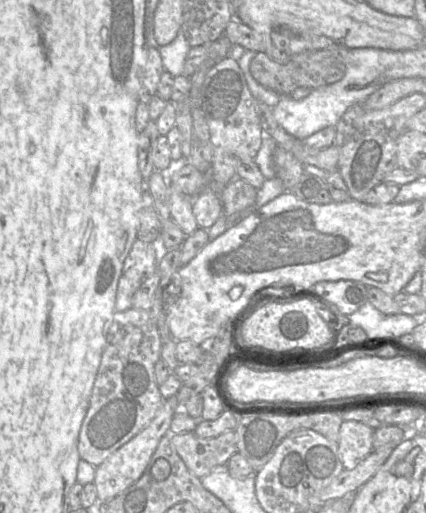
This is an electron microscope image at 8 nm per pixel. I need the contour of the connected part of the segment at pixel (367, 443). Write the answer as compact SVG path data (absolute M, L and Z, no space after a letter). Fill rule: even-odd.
M343 421L339 430L338 451L345 470L354 469L373 451L374 429L358 422Z

